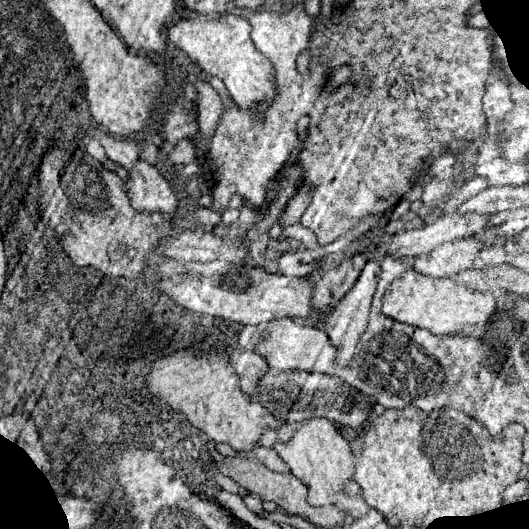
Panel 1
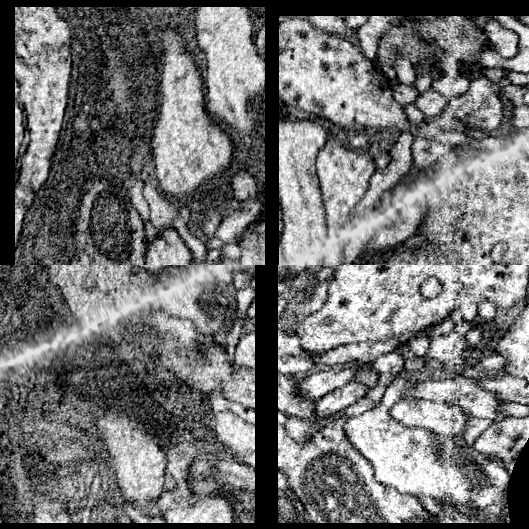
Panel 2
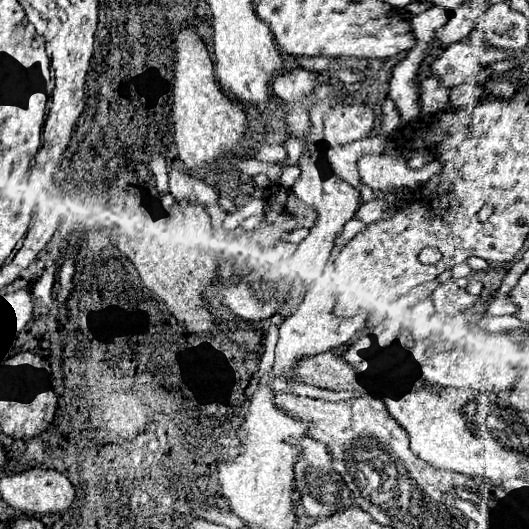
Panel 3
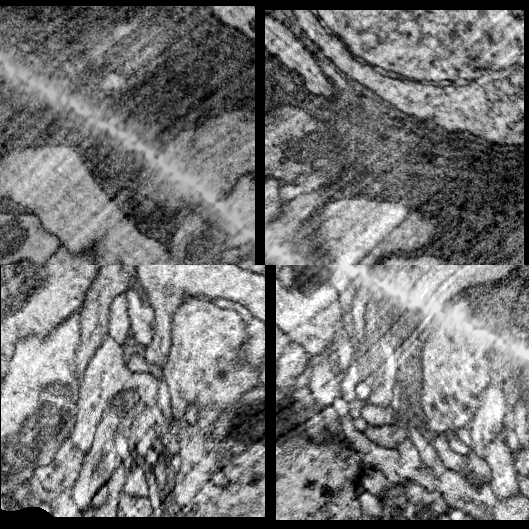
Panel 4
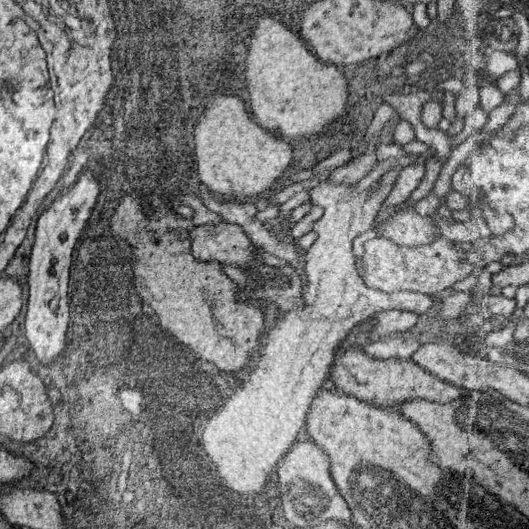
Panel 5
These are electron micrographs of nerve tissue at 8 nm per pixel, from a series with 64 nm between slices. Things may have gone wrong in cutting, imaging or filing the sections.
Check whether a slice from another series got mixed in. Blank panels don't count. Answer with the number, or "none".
none

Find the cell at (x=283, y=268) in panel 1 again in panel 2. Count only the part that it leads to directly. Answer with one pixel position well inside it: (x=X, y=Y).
(x=283, y=353)

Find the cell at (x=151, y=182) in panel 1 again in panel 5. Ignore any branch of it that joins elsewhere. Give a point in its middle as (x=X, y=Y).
(x=213, y=241)

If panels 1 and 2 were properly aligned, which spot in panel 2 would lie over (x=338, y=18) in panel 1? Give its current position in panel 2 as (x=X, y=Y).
(x=407, y=180)

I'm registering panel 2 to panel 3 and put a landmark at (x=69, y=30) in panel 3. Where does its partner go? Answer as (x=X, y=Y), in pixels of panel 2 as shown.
(x=46, y=88)

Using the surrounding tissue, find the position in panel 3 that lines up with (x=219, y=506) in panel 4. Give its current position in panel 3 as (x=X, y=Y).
(x=507, y=209)

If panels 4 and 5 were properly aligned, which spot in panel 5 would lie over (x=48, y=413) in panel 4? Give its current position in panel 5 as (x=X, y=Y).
(x=485, y=421)

